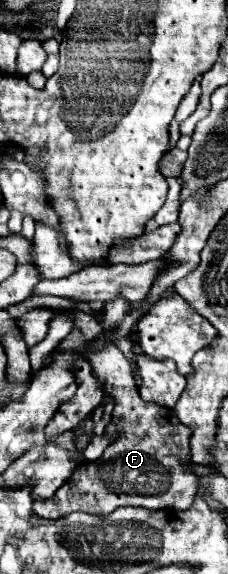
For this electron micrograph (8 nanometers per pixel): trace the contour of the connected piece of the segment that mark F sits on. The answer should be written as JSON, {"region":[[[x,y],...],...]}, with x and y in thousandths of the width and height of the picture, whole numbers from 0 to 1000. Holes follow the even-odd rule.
{"region":[[[289,544],[289,547],[298,551],[333,547],[333,568],[325,578],[298,582],[281,596],[263,596],[237,610],[325,603],[329,610],[368,611],[404,636],[412,655],[456,669],[456,683],[509,697],[491,732],[518,739],[526,763],[509,767],[509,774],[456,784],[447,801],[430,798],[421,805],[351,808],[351,815],[333,815],[333,822],[316,822],[316,829],[254,850],[246,864],[211,871],[149,871],[149,892],[175,902],[246,906],[333,889],[386,895],[482,895],[518,882],[623,882],[649,889],[833,885],[851,864],[868,861],[868,843],[860,833],[816,815],[816,808],[833,805],[825,746],[807,746],[789,732],[772,732],[763,718],[746,725],[693,725],[693,749],[667,746],[667,711],[702,711],[702,718],[746,718],[746,714],[614,697],[605,683],[588,679],[575,636],[504,599],[474,596],[447,610],[404,613],[395,596],[439,587],[439,571],[404,551],[360,544]],[[754,760],[763,760],[763,791],[754,791]],[[684,805],[719,812],[746,836],[684,836]]]}

